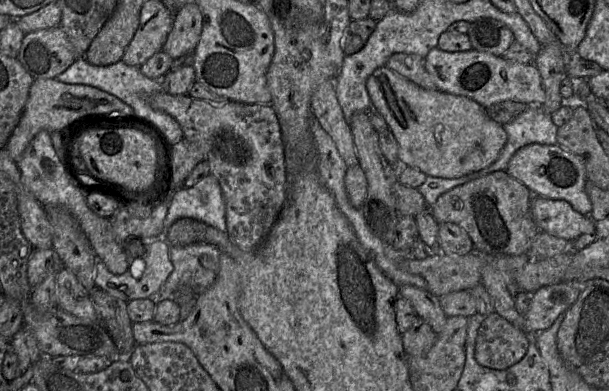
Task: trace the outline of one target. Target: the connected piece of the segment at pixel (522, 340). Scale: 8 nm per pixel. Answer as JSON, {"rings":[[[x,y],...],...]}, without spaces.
{"rings":[[[492,312],[478,329],[475,359],[484,367],[507,369],[525,356],[531,338],[532,335]]]}

